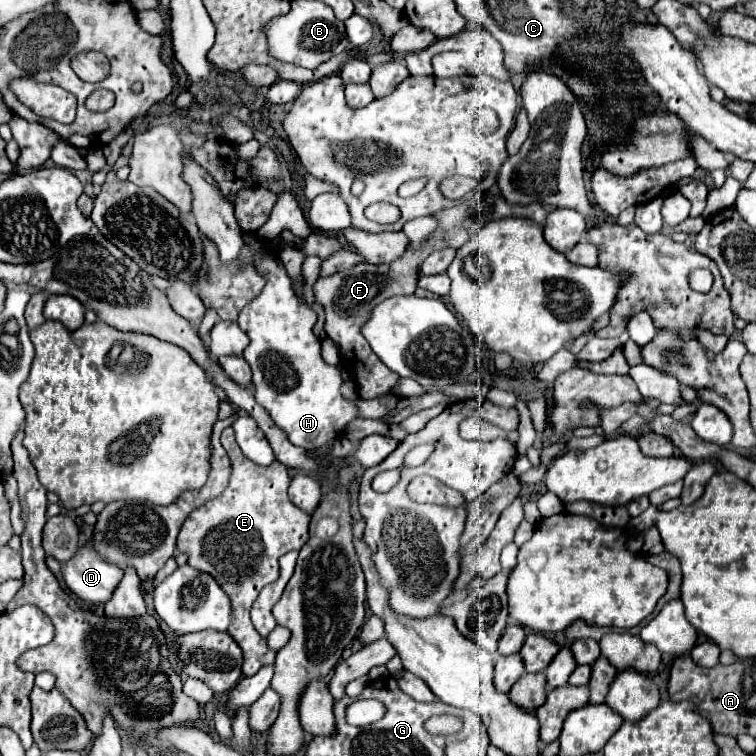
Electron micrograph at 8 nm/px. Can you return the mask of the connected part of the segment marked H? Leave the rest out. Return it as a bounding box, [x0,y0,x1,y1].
[237,251,359,451]

